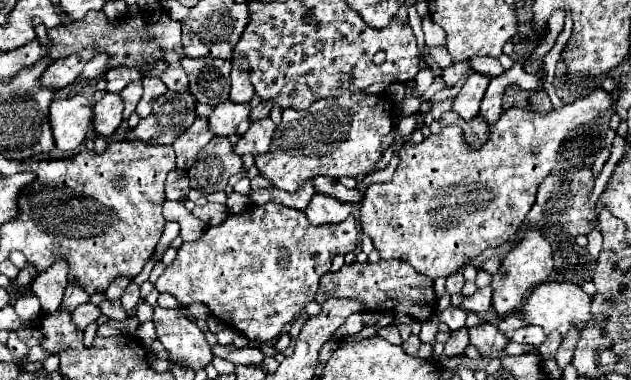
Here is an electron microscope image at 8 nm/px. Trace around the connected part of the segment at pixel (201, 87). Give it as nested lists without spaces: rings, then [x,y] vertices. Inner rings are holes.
[[[185,56],[181,60],[181,66],[189,76],[189,90],[197,102],[217,106],[229,98],[229,60]]]

